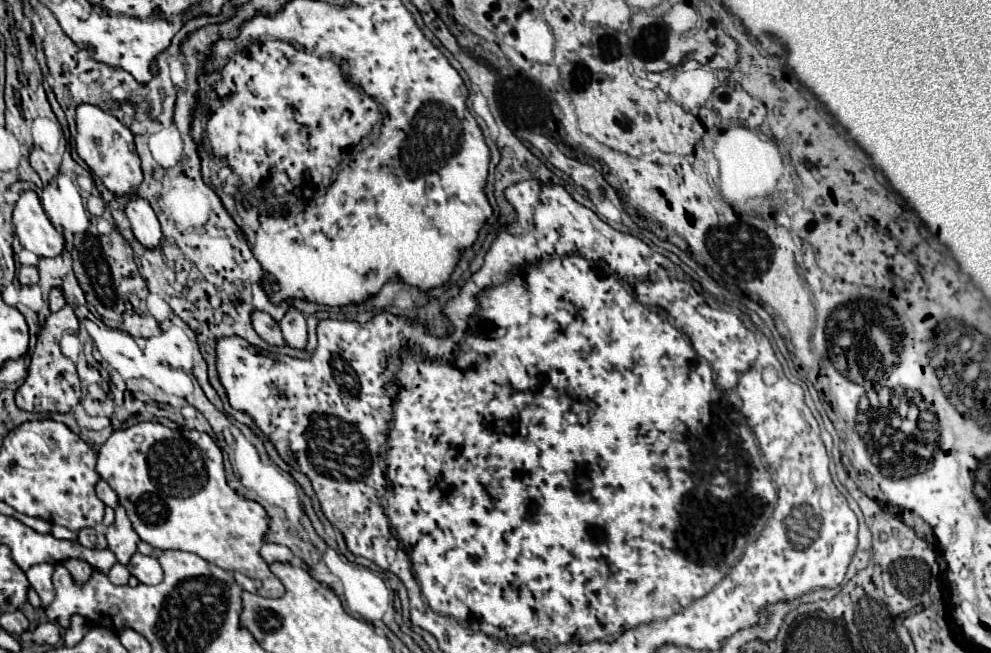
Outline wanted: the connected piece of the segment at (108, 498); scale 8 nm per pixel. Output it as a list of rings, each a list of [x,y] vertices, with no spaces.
[[[100,480],[98,484],[96,484],[96,494],[98,494],[98,498],[106,504],[106,506],[116,506],[118,504],[118,498],[116,498],[116,492],[104,482],[104,480]]]

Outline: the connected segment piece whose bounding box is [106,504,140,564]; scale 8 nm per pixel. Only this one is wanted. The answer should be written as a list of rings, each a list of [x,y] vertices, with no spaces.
[[[118,504],[114,510],[116,510],[116,520],[106,530],[108,548],[116,554],[116,558],[118,558],[120,564],[128,564],[130,558],[132,558],[132,554],[136,552],[136,544],[138,544],[140,538],[132,530],[122,504]]]

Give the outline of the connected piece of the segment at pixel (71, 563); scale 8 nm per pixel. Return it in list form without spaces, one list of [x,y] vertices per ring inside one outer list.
[[[68,560],[68,562],[64,562],[64,566],[70,570],[70,574],[72,574],[72,578],[74,578],[74,582],[76,584],[86,584],[88,580],[90,580],[90,576],[92,576],[92,566],[88,564],[88,562],[80,562],[80,560]]]

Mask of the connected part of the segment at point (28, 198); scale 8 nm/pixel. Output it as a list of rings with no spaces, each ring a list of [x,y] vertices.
[[[22,192],[12,214],[12,224],[20,244],[36,256],[60,256],[64,250],[64,236],[50,224],[36,192]]]

